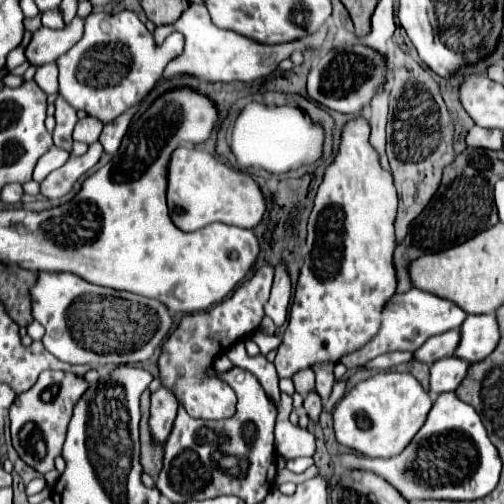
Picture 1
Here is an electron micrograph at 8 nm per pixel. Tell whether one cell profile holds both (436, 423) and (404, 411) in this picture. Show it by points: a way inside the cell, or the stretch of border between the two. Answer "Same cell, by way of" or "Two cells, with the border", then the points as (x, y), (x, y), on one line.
Two cells, with the border (354, 453), (371, 458), (390, 458), (402, 453), (426, 422), (433, 407), (434, 397)

